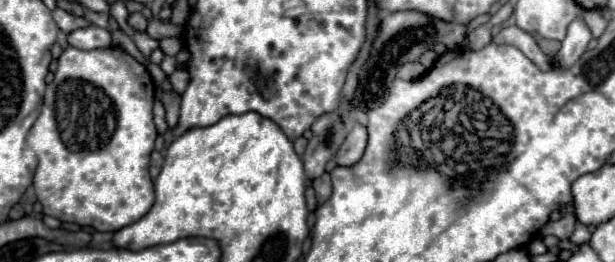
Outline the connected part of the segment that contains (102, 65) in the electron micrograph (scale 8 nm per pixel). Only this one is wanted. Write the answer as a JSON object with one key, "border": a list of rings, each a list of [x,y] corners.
{"border":[[[66,47],[58,59],[58,69],[54,73],[54,81],[48,83],[46,87],[46,95],[44,95],[44,105],[42,105],[42,113],[36,119],[36,123],[32,125],[30,133],[28,133],[28,147],[36,153],[38,157],[38,167],[34,173],[34,191],[36,197],[40,201],[42,197],[42,207],[44,207],[44,215],[52,215],[60,221],[68,221],[68,223],[78,223],[78,225],[90,225],[96,231],[118,231],[134,221],[138,221],[154,203],[154,183],[152,177],[148,173],[148,165],[150,165],[150,153],[154,149],[154,141],[156,141],[156,127],[154,127],[154,115],[152,115],[152,107],[154,107],[154,81],[148,73],[148,69],[138,63],[132,55],[128,55],[122,47],[108,47],[108,49],[90,49],[90,51],[82,51],[76,47]]]}

